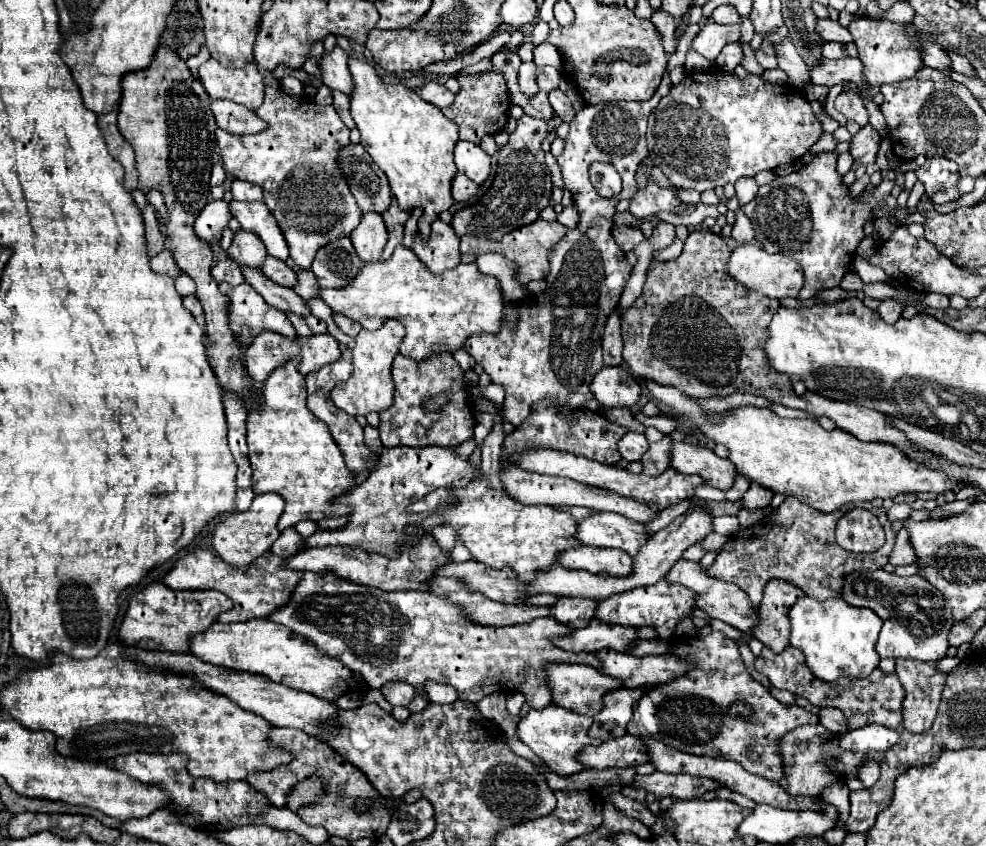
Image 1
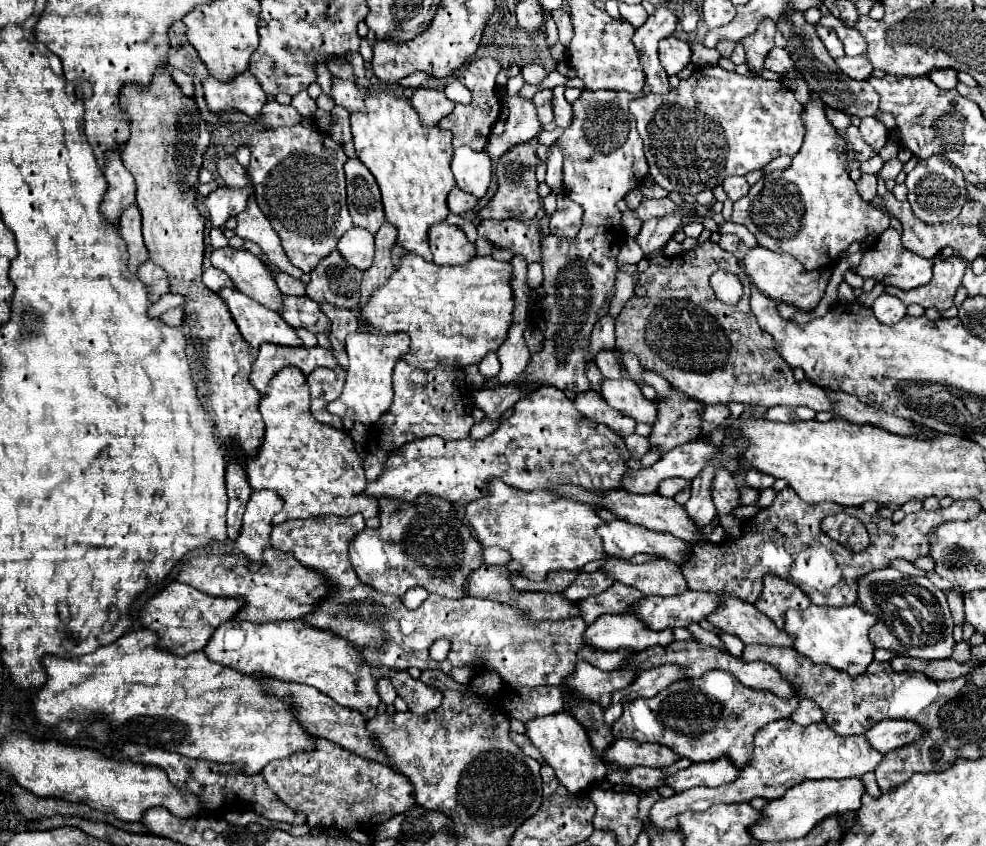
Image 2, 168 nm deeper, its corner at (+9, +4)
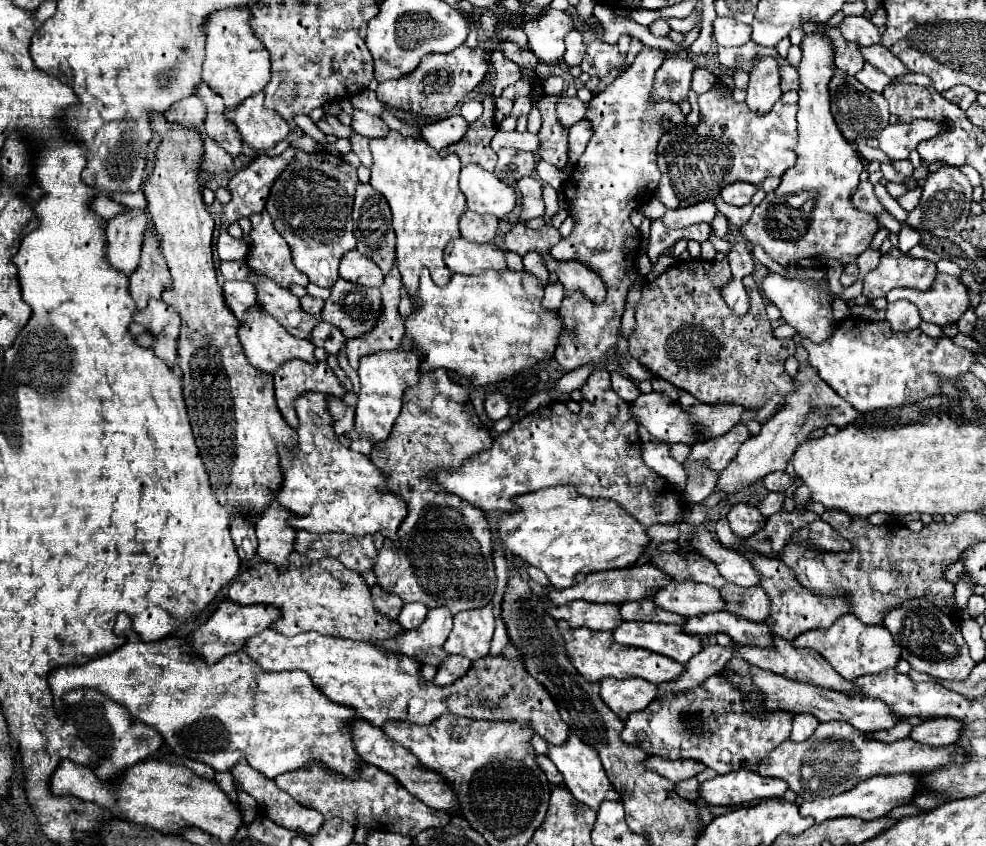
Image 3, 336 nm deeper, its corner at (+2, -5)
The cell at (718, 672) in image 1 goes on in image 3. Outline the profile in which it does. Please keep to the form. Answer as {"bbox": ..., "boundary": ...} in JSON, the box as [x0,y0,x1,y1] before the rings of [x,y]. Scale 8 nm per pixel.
{"bbox":[620,675,792,773],"boundary":[[[722,675],[710,677],[704,683],[704,699],[700,693],[666,695],[654,699],[646,709],[628,715],[620,739],[634,747],[640,747],[648,755],[660,755],[666,759],[696,759],[718,773],[748,769],[756,771],[764,753],[780,745],[790,737],[792,715],[784,711],[772,711],[754,717],[744,707],[744,693],[734,689]]]}

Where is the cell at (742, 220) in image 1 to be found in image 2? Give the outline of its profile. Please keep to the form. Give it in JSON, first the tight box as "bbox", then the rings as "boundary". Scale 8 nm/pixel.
{"bbox":[719,234,739,252],"boundary":[[[721,234],[721,242],[719,242],[719,246],[723,248],[723,250],[727,250],[727,252],[735,252],[737,248],[739,248],[739,236],[737,234]]]}

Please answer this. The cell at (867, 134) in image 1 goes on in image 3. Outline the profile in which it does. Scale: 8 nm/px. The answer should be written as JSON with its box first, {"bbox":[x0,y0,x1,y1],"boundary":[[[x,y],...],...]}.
{"bbox":[878,121,944,159],"boundary":[[[914,121],[914,123],[896,123],[888,125],[880,135],[878,143],[880,149],[890,159],[908,159],[910,151],[916,149],[916,145],[924,139],[930,139],[938,135],[944,129],[944,123],[932,123],[932,121]]]}

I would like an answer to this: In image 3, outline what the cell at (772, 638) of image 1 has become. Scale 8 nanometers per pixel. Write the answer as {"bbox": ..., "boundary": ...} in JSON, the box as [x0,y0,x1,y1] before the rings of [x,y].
{"bbox":[716,517,848,641],"boundary":[[[726,517],[718,519],[716,537],[720,539],[720,543],[724,543],[724,547],[732,547],[736,553],[746,557],[752,563],[752,567],[760,573],[760,585],[766,591],[766,595],[770,597],[770,617],[766,619],[766,625],[770,627],[770,631],[774,635],[780,635],[782,639],[792,641],[796,635],[800,635],[804,631],[830,627],[840,615],[848,613],[848,603],[844,603],[844,599],[820,599],[818,595],[814,595],[812,591],[808,591],[800,583],[796,583],[796,577],[792,575],[792,571],[780,559],[770,559],[770,557],[764,557],[756,551],[744,549],[742,545],[746,539],[732,533]]]}

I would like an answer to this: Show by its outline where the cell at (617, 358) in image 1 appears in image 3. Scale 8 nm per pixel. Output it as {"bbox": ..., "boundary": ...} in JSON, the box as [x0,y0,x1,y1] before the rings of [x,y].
{"bbox":[612,371,640,401],"boundary":[[[618,371],[612,373],[612,389],[624,399],[624,401],[632,401],[636,399],[636,395],[640,395],[640,389],[636,387],[636,383],[624,375],[620,375]]]}

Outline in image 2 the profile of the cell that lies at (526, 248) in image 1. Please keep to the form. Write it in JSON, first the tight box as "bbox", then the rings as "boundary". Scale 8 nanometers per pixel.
{"bbox":[477,193,556,262],"boundary":[[[551,193],[543,198],[547,220],[483,220],[477,232],[497,248],[511,248],[515,254],[525,256],[527,262],[541,262],[539,242],[549,234],[549,217],[556,210],[556,197]]]}

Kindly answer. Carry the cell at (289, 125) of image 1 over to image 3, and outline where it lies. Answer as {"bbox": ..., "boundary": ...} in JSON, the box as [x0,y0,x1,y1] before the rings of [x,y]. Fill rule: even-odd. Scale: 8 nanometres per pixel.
{"bbox":[266,149,356,287],"boundary":[[[296,149],[294,161],[282,171],[280,179],[270,189],[266,211],[270,213],[276,231],[290,245],[294,265],[308,275],[310,283],[318,287],[332,287],[336,283],[340,257],[356,247],[356,237],[352,231],[352,203],[356,185],[356,169],[342,157],[328,151],[306,153]],[[298,179],[300,187],[296,187]],[[312,195],[316,199],[310,199]],[[286,201],[290,203],[288,213],[284,213]],[[294,201],[298,201],[298,205],[294,205]]]}

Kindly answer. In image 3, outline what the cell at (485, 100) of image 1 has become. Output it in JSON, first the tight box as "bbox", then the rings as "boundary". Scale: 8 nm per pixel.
{"bbox":[442,95,496,171],"boundary":[[[484,95],[482,99],[484,105],[484,113],[478,121],[468,125],[466,135],[452,143],[452,147],[444,149],[442,155],[448,155],[452,151],[456,151],[460,155],[462,165],[468,163],[478,163],[488,171],[494,171],[496,167],[496,153],[490,149],[490,139],[496,133],[496,123],[494,123],[494,97],[492,95]]]}

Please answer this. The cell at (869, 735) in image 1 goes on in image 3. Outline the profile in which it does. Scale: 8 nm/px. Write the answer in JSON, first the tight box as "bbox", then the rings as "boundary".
{"bbox":[910,719,960,747],"boundary":[[[930,719],[912,727],[910,739],[928,747],[946,747],[958,741],[960,723],[956,719]]]}

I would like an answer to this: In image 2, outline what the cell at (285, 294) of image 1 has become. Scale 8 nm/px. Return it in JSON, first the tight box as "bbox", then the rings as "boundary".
{"bbox":[281,296,331,334],"boundary":[[[285,296],[281,316],[293,328],[305,328],[313,334],[331,332],[331,320],[321,312],[319,304],[307,296]]]}

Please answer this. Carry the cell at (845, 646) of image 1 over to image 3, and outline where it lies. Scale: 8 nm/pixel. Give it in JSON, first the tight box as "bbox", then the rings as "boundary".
{"bbox":[792,613,900,681],"boundary":[[[852,613],[838,617],[836,623],[832,623],[828,629],[812,629],[798,635],[792,645],[818,651],[846,681],[852,681],[860,675],[876,675],[884,669],[892,669],[900,659],[900,647],[894,643],[884,625],[866,625]]]}

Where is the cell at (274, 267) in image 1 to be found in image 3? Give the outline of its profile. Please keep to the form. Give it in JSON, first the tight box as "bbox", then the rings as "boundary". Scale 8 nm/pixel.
{"bbox":[300,295,324,317],"boundary":[[[304,295],[304,297],[300,299],[300,307],[302,307],[306,313],[314,315],[314,317],[320,315],[320,307],[322,307],[322,305],[324,305],[322,299],[316,299],[316,297],[310,297],[310,295]]]}

